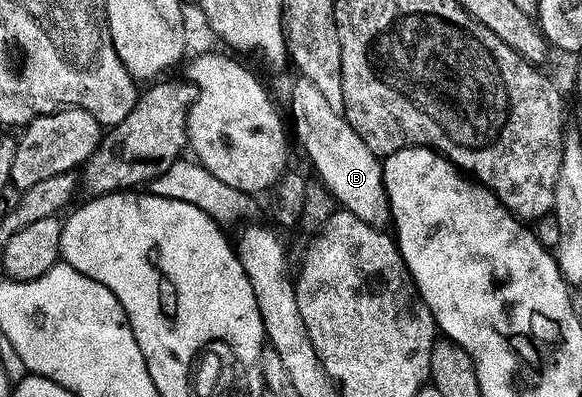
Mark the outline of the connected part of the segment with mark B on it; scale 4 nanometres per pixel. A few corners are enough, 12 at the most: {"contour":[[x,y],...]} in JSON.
{"contour":[[316,83],[290,93],[298,137],[345,212],[391,224],[378,154]]}

